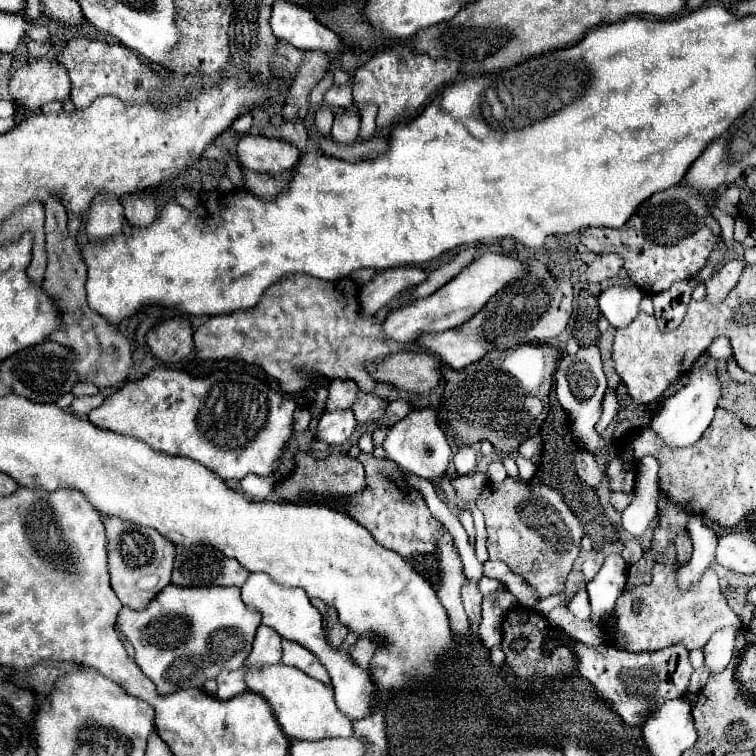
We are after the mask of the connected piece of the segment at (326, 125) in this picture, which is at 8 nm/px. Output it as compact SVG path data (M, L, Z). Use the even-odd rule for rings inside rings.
M322 106L318 112L316 112L316 126L318 130L328 136L330 134L330 128L332 128L332 120L334 120L334 114L328 106Z

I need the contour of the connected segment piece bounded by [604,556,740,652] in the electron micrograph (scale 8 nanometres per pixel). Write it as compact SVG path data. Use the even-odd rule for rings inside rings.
M666 556L654 564L652 582L648 586L636 586L620 594L614 612L604 624L606 634L616 630L622 634L624 644L618 648L628 652L654 652L672 644L684 644L688 650L704 648L716 630L740 622L728 606L718 586L718 574L712 568L702 574L700 582L688 590L680 590L676 584L680 566L682 564L676 560L676 556Z

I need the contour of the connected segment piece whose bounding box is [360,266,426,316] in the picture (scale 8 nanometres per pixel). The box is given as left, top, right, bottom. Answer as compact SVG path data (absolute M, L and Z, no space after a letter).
M404 266L400 270L378 272L368 284L360 288L360 310L364 316L374 316L384 304L394 300L402 290L418 286L426 280L426 272L420 268Z

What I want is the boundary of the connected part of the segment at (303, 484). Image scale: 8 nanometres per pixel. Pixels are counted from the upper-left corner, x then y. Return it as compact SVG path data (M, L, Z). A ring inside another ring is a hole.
M298 452L294 460L296 460L294 476L290 476L288 480L284 480L276 486L276 492L282 498L286 496L286 500L292 494L300 494L300 492L314 492L314 494L322 494L322 496L350 496L350 494L358 494L366 488L366 476L364 476L362 464L346 454L316 460L306 452Z

